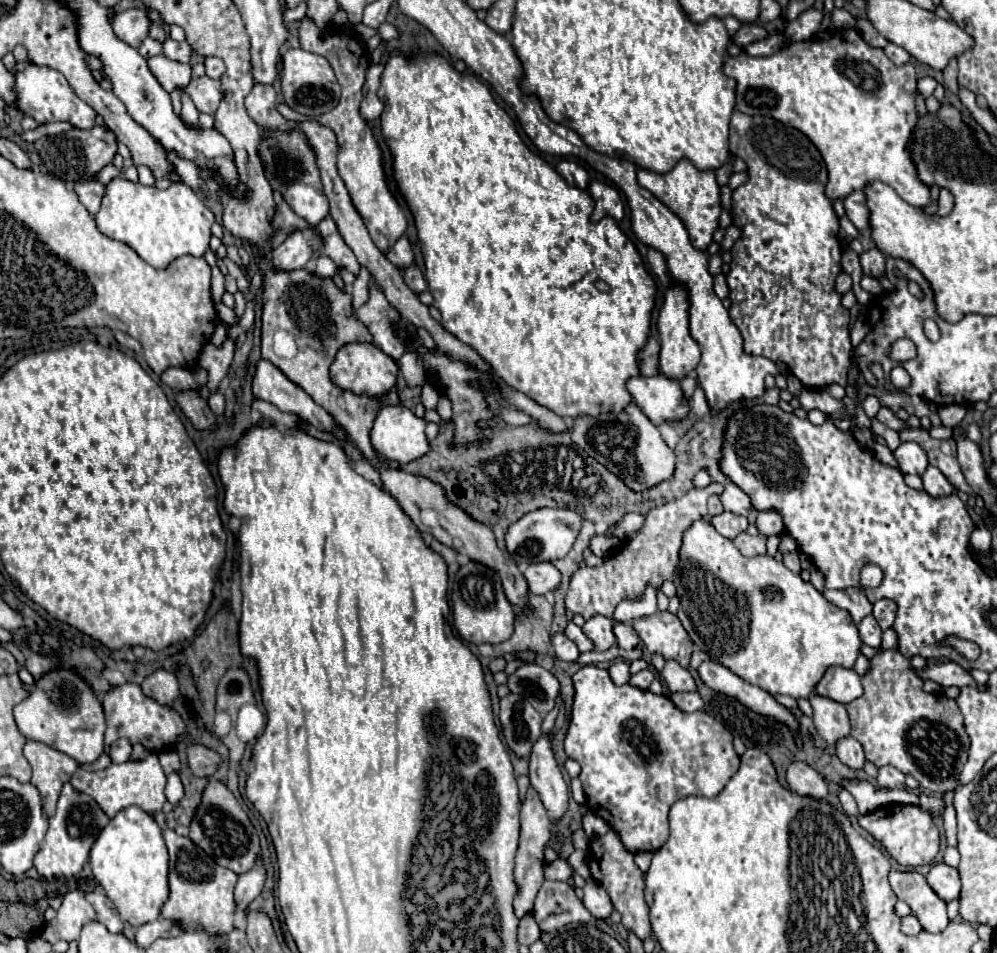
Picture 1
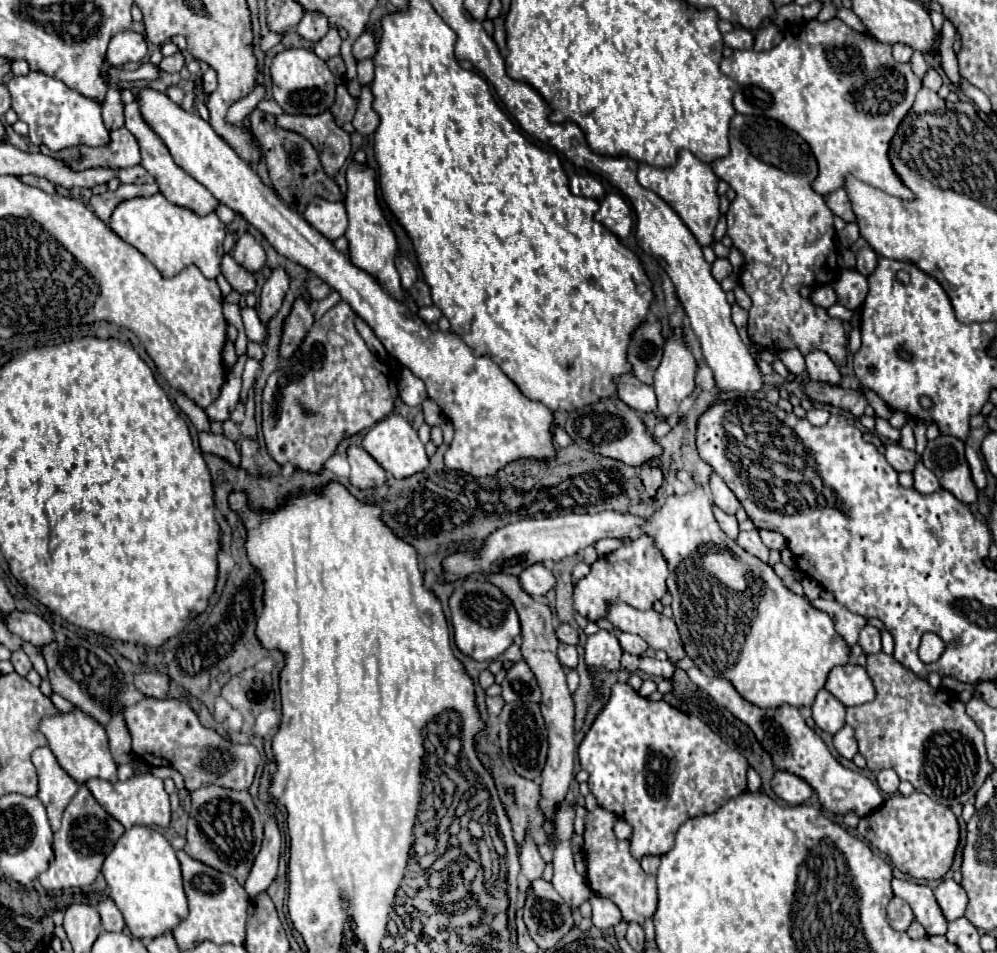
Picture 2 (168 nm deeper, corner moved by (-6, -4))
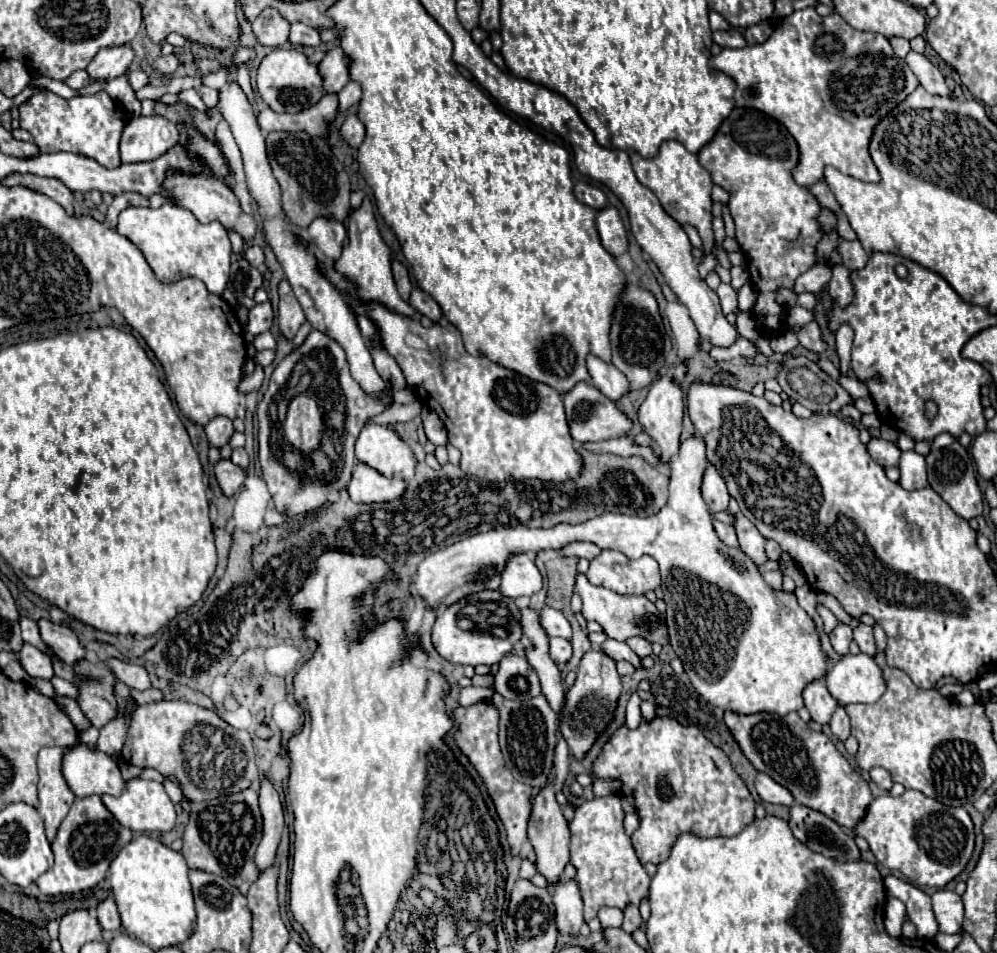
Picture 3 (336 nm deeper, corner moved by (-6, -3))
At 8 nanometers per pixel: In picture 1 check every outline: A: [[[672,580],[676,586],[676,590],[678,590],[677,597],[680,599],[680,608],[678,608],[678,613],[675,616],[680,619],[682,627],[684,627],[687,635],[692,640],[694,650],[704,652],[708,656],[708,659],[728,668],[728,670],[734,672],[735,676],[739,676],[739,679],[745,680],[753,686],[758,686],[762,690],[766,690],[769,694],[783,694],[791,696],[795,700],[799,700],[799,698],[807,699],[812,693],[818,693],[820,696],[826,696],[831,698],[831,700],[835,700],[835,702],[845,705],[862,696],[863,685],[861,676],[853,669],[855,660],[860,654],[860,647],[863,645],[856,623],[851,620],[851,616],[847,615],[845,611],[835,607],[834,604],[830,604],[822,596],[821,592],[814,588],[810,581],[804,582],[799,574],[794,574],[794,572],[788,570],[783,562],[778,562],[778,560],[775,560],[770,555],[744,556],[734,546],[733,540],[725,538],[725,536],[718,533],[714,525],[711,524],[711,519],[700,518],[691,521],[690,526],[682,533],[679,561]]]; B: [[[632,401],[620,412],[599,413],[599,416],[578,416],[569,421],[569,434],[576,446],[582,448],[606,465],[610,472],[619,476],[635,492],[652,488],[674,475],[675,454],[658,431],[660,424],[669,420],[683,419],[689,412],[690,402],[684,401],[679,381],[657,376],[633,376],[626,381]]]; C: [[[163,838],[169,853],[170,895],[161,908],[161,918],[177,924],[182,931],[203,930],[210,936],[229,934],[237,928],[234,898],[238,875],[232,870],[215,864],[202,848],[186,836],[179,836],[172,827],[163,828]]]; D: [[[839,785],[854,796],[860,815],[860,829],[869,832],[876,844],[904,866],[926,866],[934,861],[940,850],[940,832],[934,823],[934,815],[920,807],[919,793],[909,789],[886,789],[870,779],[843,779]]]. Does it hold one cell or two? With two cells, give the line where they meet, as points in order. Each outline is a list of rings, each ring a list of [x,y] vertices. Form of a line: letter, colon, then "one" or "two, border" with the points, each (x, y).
A: two, border (852, 668), (833, 664), (817, 682), (814, 688), (815, 692)
B: two, border (632, 401), (644, 414), (657, 426)
C: one
D: two, border (917, 804), (886, 803), (860, 815)

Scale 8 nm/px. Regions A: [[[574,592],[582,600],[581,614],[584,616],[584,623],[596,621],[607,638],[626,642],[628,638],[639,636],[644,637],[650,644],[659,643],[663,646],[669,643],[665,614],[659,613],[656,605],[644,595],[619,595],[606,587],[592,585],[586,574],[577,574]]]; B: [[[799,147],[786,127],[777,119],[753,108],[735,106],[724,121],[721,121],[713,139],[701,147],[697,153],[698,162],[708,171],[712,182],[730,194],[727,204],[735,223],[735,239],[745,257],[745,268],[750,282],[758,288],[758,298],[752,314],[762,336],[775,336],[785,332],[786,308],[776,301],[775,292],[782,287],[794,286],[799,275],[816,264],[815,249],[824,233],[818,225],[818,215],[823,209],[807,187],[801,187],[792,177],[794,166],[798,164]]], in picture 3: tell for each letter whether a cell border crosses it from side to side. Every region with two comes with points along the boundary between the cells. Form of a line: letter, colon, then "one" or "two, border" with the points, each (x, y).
A: one
B: one

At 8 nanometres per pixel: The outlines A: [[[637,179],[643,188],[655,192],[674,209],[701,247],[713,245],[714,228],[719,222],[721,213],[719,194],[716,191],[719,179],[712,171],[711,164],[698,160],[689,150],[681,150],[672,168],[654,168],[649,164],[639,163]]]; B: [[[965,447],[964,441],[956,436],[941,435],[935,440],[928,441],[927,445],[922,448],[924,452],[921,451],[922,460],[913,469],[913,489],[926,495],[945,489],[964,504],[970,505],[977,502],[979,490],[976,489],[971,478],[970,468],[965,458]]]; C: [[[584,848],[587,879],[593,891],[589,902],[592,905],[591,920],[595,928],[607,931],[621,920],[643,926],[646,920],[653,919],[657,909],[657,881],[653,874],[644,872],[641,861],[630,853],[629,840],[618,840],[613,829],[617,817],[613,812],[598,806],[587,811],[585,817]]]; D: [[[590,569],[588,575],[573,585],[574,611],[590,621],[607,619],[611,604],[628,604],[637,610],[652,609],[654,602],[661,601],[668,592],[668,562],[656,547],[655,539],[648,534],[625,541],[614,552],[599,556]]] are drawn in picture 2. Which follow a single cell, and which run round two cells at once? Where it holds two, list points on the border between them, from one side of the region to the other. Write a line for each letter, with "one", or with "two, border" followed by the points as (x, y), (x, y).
A: one
B: two, border (922, 460), (937, 478), (942, 489)
C: two, border (593, 893), (597, 892), (607, 897), (618, 908), (623, 918)
D: one

